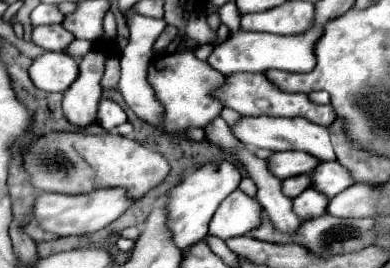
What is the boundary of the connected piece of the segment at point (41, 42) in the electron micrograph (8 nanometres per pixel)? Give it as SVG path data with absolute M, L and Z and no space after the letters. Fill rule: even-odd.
M41 25L33 29L31 39L35 45L47 51L63 51L69 47L75 35L71 35L71 31L67 31L63 25Z

